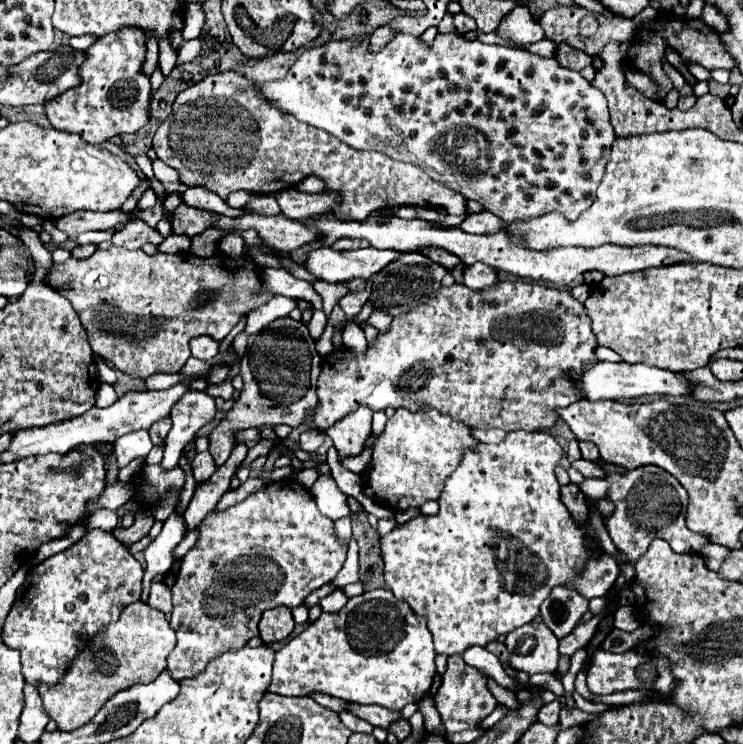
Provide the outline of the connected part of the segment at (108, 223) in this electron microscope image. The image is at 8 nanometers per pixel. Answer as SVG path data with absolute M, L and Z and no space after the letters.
M135 208L133 212L125 212L125 210L113 210L113 212L73 212L69 216L63 216L61 220L55 220L57 228L71 234L81 234L81 232L89 232L89 230L111 230L117 224L127 224L137 220L137 212L141 212L139 208Z

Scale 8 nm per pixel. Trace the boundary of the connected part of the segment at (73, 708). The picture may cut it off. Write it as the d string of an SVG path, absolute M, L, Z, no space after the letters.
M133 602L121 612L117 622L97 632L89 648L73 660L69 672L55 688L39 688L43 708L59 728L81 728L81 724L89 724L109 696L133 684L149 684L149 680L155 680L167 668L167 656L173 648L175 632L167 616L149 608L147 602Z

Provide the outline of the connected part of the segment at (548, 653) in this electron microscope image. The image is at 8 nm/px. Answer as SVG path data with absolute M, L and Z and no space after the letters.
M541 616L507 634L505 646L511 652L511 666L531 674L553 672L559 660L559 640L545 628Z

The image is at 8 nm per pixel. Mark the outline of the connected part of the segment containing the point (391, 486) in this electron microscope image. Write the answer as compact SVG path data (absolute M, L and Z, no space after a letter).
M397 408L397 412L387 420L383 434L379 436L371 434L365 440L365 446L371 448L371 468L365 476L367 484L363 484L363 494L381 506L387 506L391 510L397 508L397 512L403 512L407 508L421 508L429 500L439 500L441 488L445 480L455 472L457 464L461 464L461 456L465 456L467 450L477 448L477 444L481 442L471 434L471 428L453 420L451 416L439 414L437 410L431 408L429 410L423 408L419 412Z

